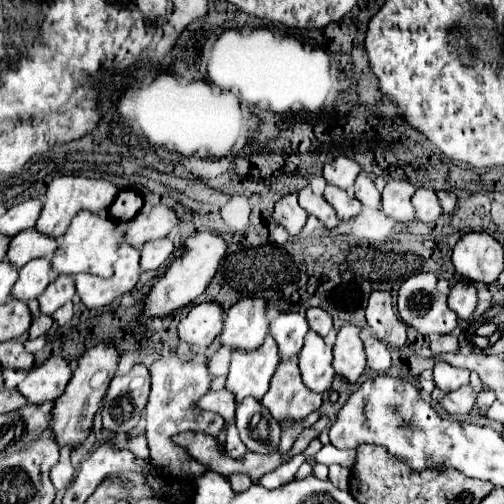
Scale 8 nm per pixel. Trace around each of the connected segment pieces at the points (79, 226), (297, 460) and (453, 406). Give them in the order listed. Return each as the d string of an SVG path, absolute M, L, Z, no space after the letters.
M107 210L101 212L101 214L79 212L71 220L67 232L63 234L61 246L57 248L57 252L51 258L51 270L55 274L69 274L69 276L85 272L85 274L95 274L95 276L101 276L101 278L109 278L113 274L115 250L121 244L123 226L125 226L125 222L109 220Z
M297 454L297 456L293 456L293 460L281 464L275 472L269 472L269 474L261 476L259 484L265 486L265 488L277 488L277 486L283 486L283 484L287 484L287 482L291 482L291 480L295 478L295 472L299 470L299 466L301 466L303 462L305 462L303 454Z
M463 386L459 392L451 392L451 394L445 394L439 404L441 408L447 412L447 414L467 414L467 410L473 406L477 394L471 392L469 386Z

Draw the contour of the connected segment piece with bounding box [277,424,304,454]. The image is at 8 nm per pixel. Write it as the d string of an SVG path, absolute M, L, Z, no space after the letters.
M288 424L285 425L281 434L281 440L277 451L280 454L287 453L293 446L294 441L298 435L303 431L303 427L300 424Z

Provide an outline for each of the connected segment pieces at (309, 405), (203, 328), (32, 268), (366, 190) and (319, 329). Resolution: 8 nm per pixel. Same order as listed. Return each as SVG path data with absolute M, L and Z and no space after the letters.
M289 358L277 366L269 392L261 400L261 404L277 420L285 418L301 420L311 412L319 410L321 402L323 402L321 394L309 392L309 388L305 388L301 372L297 368L297 358Z
M213 302L197 304L193 310L179 322L179 340L199 348L205 348L213 342L215 336L221 334L223 322L221 322L221 306Z
M45 258L45 260L31 260L29 264L25 264L19 270L19 278L13 284L11 296L17 298L17 300L27 302L31 298L37 298L47 288L49 282L51 282L49 258Z
M359 174L357 180L355 180L355 196L367 208L379 210L379 206L381 206L381 194L375 188L373 180L369 176L365 176L365 174Z
M309 308L307 310L307 324L319 336L327 336L327 332L333 328L331 316L325 310L321 310L321 308Z

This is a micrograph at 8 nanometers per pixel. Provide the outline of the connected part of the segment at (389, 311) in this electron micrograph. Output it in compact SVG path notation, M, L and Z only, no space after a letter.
M373 292L367 304L367 324L375 336L391 346L401 348L407 340L407 326L397 316L397 310L391 302L389 292Z

